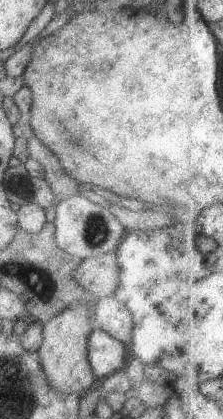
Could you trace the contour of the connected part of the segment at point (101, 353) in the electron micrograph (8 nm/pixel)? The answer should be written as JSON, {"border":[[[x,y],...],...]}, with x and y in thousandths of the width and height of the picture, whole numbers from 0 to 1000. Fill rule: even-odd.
{"border":[[[430,780],[399,797],[395,859],[435,907],[457,907],[561,876],[565,823],[462,783]]]}

